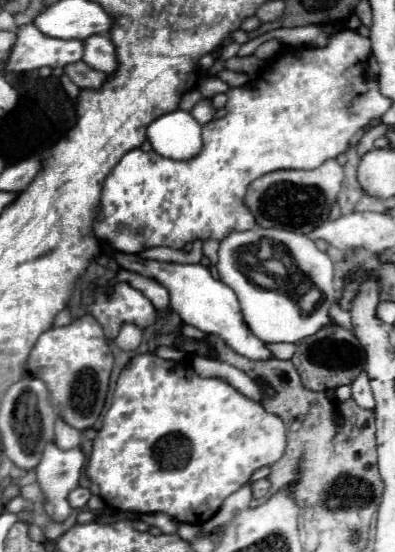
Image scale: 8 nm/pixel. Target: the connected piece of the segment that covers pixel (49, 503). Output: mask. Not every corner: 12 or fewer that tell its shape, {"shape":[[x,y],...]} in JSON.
{"shape":[[47,444],[37,466],[45,512],[63,522],[85,466],[81,446]]}

